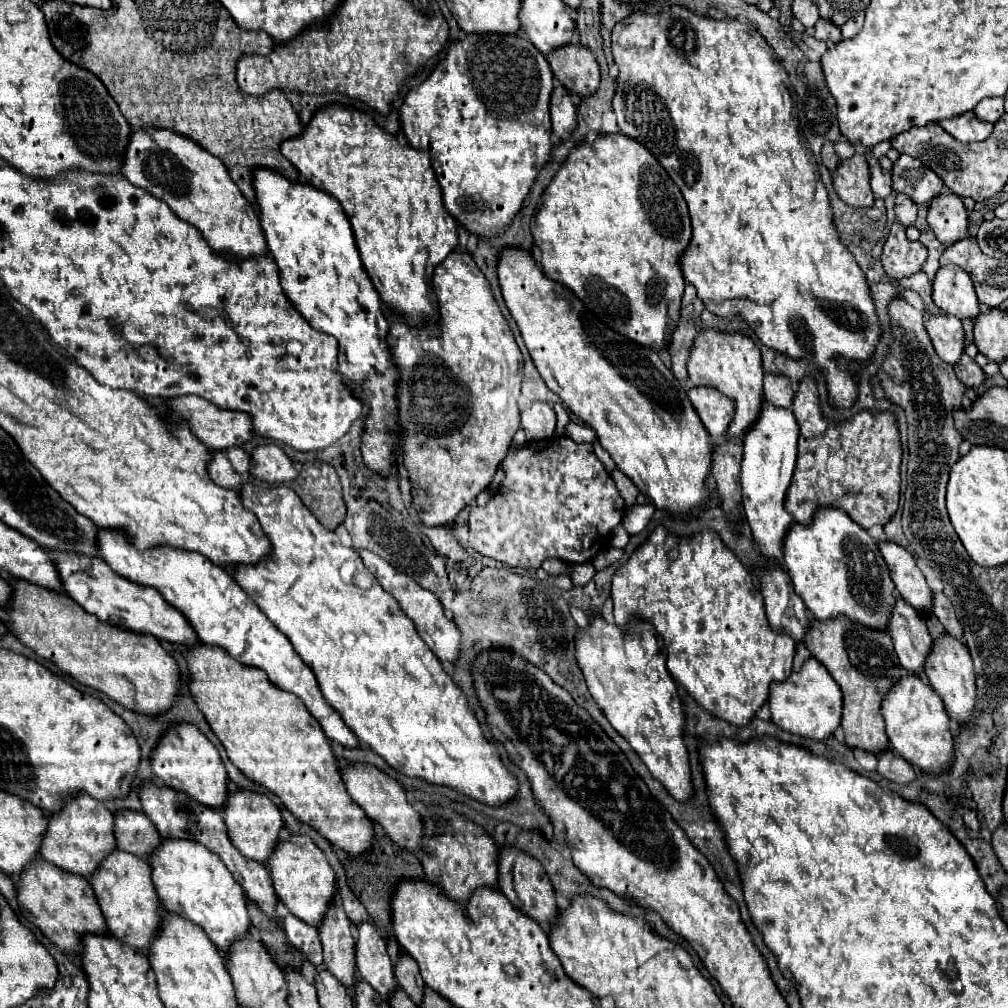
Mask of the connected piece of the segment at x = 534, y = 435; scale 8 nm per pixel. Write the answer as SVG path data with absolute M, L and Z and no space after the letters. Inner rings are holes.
M534 402L528 410L522 412L522 428L528 442L546 440L552 436L556 426L556 414L548 402Z

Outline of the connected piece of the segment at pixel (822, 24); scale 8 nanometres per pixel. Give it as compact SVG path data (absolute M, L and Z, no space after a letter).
M818 20L816 26L814 26L814 36L818 40L824 40L826 44L836 44L842 40L842 32L840 32L840 26L828 22L828 20Z

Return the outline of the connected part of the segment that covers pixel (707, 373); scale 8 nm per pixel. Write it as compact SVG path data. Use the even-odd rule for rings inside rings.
M698 328L698 334L690 346L688 356L688 378L694 386L714 386L722 394L736 398L736 420L732 422L726 436L742 438L750 424L756 420L762 404L762 360L756 344L736 332L720 332L716 328Z

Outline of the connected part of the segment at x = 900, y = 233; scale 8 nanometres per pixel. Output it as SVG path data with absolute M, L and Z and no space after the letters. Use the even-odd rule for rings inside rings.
M894 222L882 250L882 264L886 268L886 274L896 280L912 276L924 264L924 244L908 240L906 226Z

